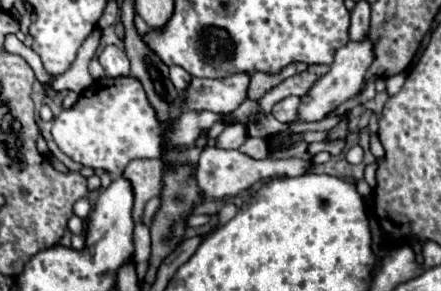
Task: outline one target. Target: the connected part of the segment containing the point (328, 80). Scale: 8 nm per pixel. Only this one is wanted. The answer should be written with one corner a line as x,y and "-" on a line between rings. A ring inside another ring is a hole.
371,40
349,42
347,46
339,48
339,52
335,52
335,58
333,58
329,70
309,88
309,92
305,96
301,96
301,104
299,104
295,122
319,122
329,112
339,108
343,102
355,98
363,88
365,72
371,66
371,62
373,62
373,44
371,44

